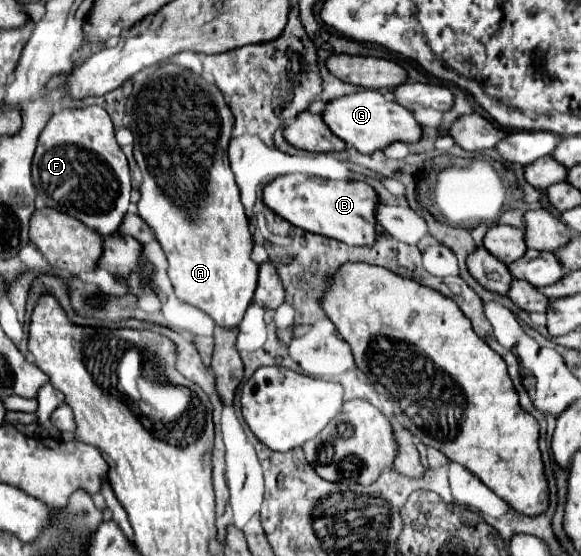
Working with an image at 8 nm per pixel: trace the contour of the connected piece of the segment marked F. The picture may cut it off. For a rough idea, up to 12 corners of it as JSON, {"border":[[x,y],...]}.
{"border":[[103,107],[63,109],[31,175],[47,207],[101,237],[129,209]]}

